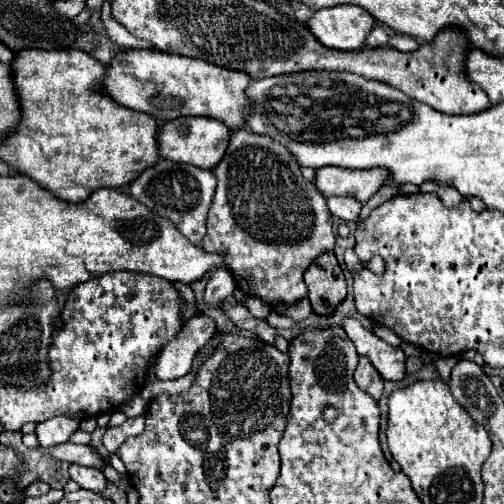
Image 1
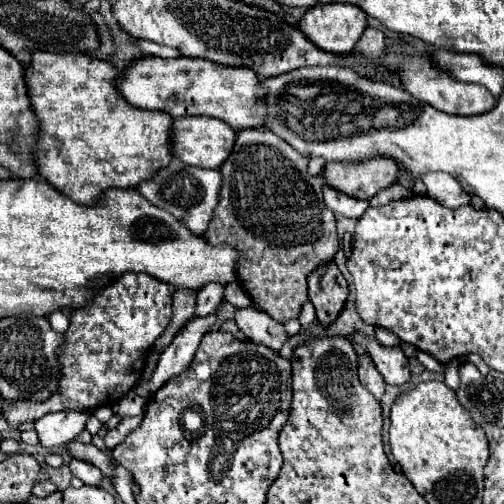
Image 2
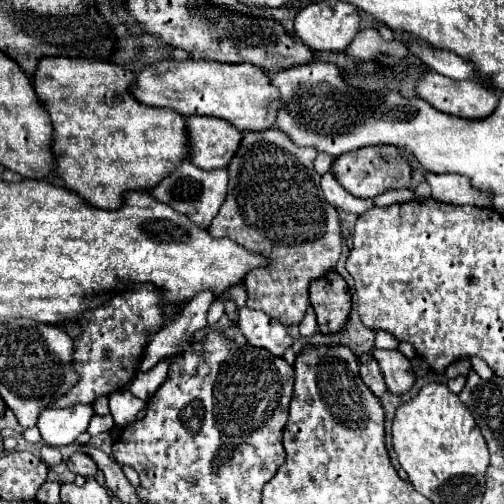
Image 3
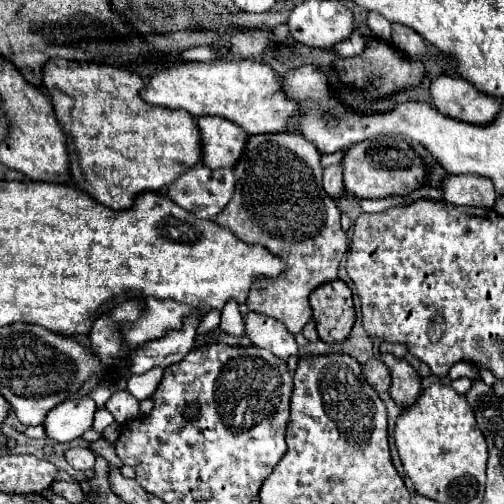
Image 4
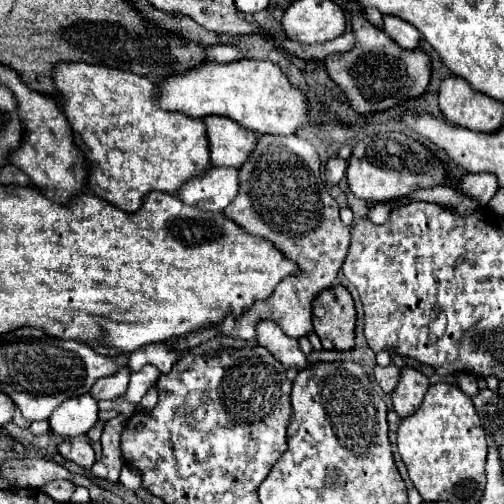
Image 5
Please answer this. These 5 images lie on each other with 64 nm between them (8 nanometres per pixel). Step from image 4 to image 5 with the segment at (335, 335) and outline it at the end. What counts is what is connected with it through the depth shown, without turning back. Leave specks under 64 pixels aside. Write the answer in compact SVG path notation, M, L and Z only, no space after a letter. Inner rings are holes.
M334 286L316 296L312 302L314 308L314 332L318 334L322 346L326 350L350 350L354 346L354 324L356 324L356 310L350 292L344 286Z

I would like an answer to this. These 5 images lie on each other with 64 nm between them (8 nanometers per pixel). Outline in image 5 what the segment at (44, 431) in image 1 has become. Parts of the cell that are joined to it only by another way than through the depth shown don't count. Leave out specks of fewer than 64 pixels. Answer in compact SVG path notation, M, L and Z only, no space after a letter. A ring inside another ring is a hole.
M90 394L66 400L52 412L50 430L66 440L86 434L98 420L98 404Z

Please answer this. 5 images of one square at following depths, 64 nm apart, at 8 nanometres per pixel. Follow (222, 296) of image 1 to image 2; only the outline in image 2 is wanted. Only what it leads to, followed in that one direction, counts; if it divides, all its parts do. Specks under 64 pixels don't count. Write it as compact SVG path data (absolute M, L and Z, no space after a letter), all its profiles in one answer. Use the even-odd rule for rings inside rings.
M216 282L206 284L196 296L196 316L206 316L212 310L216 310L218 304L222 302L224 290L226 290L226 284L216 284Z

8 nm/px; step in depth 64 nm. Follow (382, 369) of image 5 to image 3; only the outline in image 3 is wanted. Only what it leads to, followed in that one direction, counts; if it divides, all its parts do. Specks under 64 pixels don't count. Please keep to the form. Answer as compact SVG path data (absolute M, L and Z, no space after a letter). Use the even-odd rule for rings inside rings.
M370 354L360 356L358 362L360 362L360 378L364 380L364 384L372 390L376 398L382 398L382 394L386 392L386 382L378 368L378 362Z

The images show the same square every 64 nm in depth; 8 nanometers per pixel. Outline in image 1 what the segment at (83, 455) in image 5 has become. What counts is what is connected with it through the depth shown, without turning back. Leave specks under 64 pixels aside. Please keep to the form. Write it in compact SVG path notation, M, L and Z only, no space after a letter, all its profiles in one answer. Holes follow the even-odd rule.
M72 464L70 466L70 478L82 490L90 490L90 492L96 492L96 494L102 494L108 486L108 480L104 478L104 474L98 468L86 468L86 466Z

